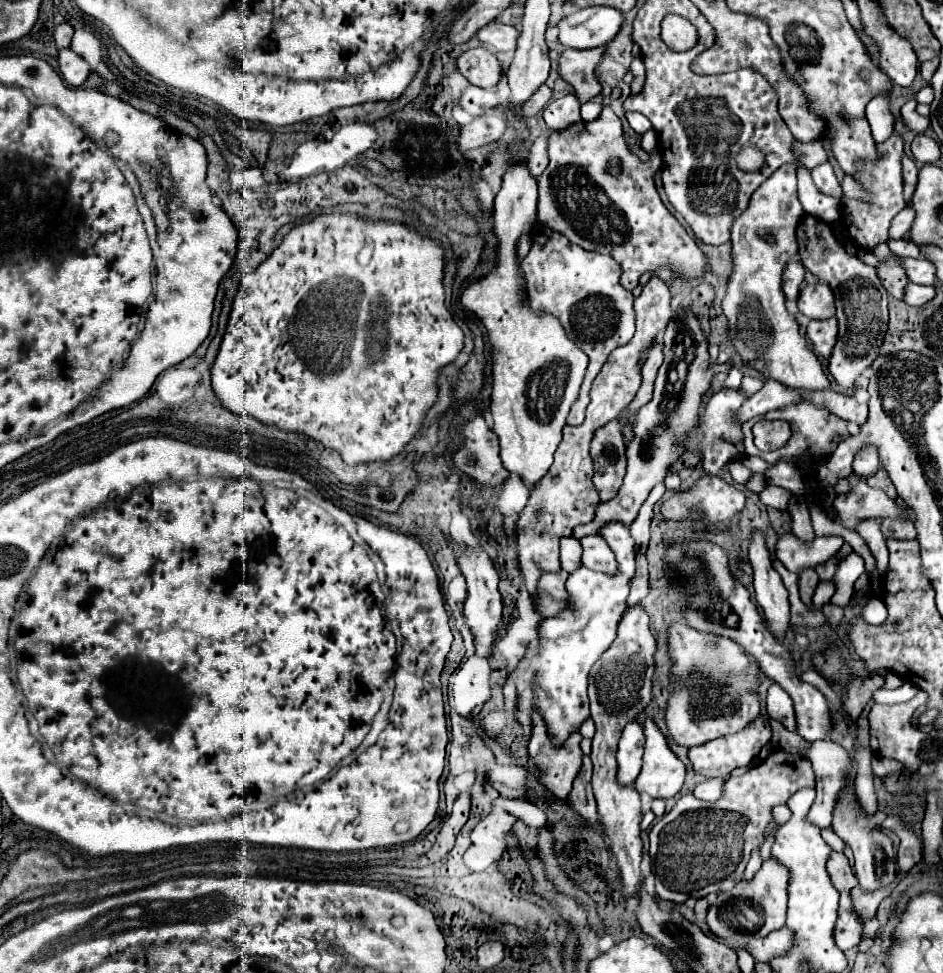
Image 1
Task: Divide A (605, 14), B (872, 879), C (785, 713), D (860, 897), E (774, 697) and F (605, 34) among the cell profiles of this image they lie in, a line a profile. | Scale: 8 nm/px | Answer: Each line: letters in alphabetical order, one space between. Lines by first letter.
A F
B
C E
D

